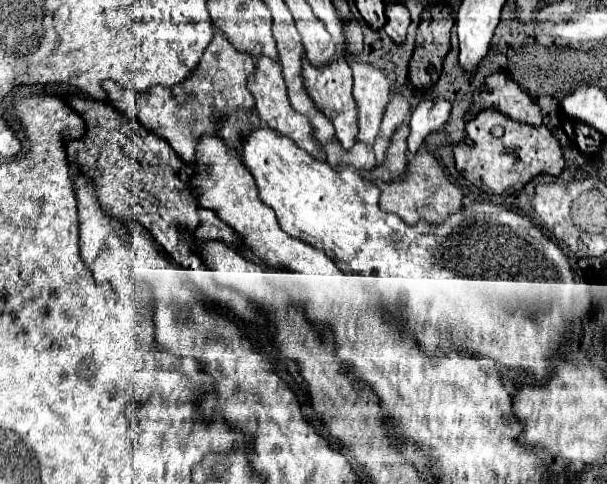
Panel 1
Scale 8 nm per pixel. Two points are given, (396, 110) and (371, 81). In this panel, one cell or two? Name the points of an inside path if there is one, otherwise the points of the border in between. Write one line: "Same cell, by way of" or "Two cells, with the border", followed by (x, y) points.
Two cells, with the border (372, 148), (375, 138), (377, 137), (379, 130), (381, 129), (381, 122), (383, 116), (385, 115), (387, 104), (389, 104), (391, 92)

